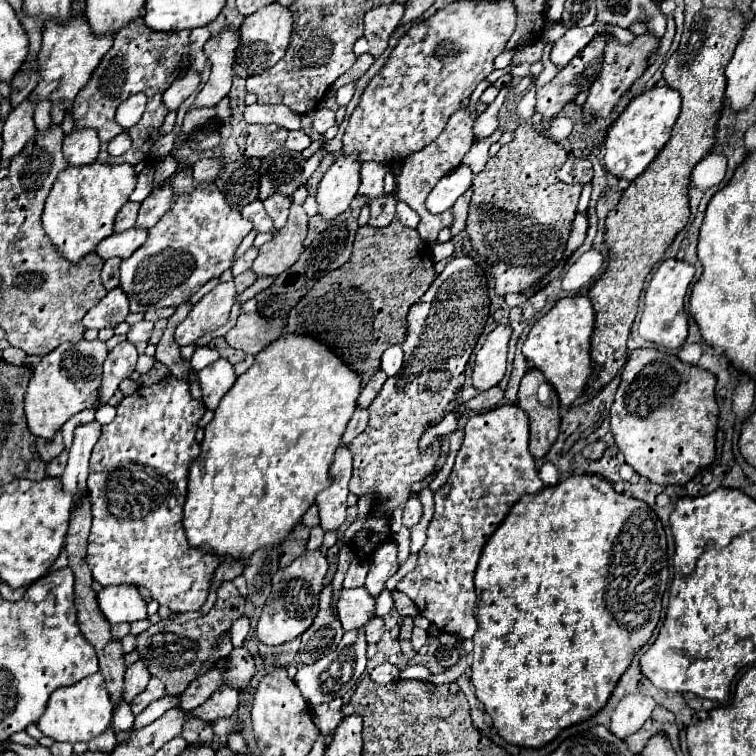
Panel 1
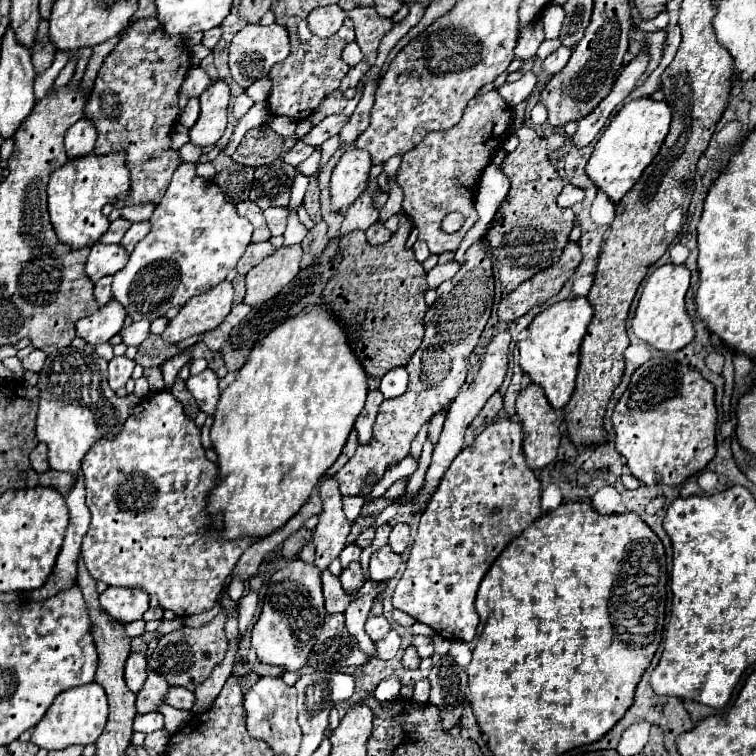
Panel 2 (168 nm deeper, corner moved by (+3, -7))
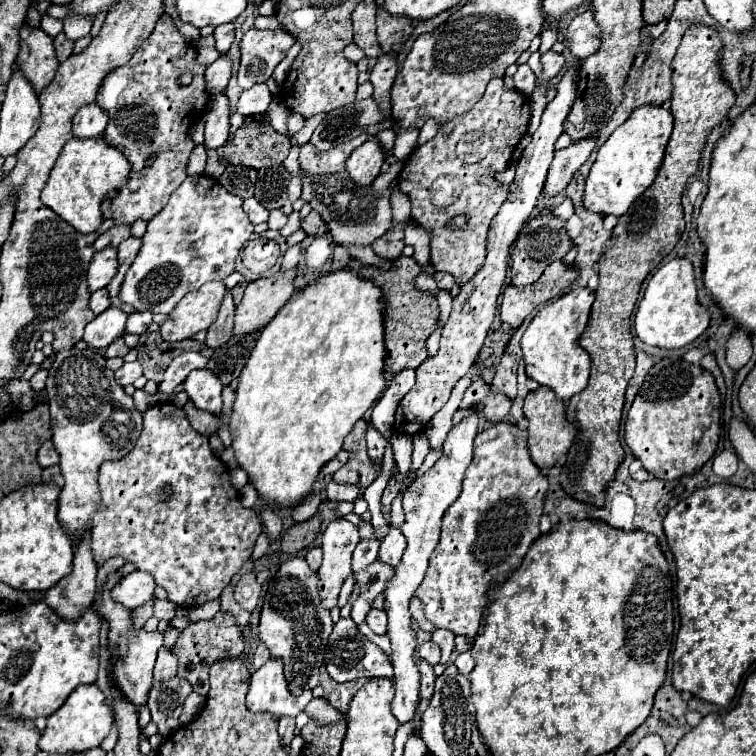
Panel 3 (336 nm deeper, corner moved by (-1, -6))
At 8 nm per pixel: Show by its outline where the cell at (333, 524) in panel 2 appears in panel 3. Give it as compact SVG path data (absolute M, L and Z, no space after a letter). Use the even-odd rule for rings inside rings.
M344 519L332 521L322 535L324 559L318 569L318 589L322 605L328 611L336 607L342 583L348 575L352 575L350 561L358 541L358 527Z

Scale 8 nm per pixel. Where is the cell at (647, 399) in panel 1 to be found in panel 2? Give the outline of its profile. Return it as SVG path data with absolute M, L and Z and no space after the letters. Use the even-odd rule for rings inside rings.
M648 360L634 370L630 384L618 400L614 414L614 444L616 450L626 458L626 466L634 478L642 484L666 484L680 486L686 478L704 470L716 454L716 404L714 386L694 368L670 360Z

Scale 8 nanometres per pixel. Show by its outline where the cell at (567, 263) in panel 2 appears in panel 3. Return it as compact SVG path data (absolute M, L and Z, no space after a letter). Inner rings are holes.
M556 261L546 267L544 275L526 287L508 285L502 293L502 305L500 305L500 319L508 323L512 329L518 329L522 321L538 307L554 297L558 293L566 291L578 277L578 271L574 267L564 267L562 261Z

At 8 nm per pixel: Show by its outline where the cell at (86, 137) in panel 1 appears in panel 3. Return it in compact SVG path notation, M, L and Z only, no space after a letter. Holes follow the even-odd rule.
M90 103L86 107L82 107L72 121L72 131L76 137L98 137L104 133L108 123L108 115L104 109L100 109L96 103Z

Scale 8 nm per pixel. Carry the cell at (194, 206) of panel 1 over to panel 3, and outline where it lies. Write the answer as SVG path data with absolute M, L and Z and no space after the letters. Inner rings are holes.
M206 175L186 177L160 215L148 223L142 247L124 277L120 299L138 311L170 313L186 293L198 291L208 281L228 277L252 231L254 225L244 215L242 199L236 199Z

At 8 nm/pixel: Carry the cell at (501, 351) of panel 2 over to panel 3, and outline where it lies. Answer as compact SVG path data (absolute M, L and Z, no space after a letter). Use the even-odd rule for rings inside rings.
M472 413L470 417L466 417L462 423L454 425L452 431L448 433L448 439L444 441L444 453L442 457L434 463L434 467L430 471L426 471L422 477L416 477L412 481L412 485L404 491L404 513L406 513L406 521L402 525L402 533L408 541L406 551L400 559L400 563L394 567L394 575L388 581L386 589L384 589L384 597L386 597L386 605L384 611L388 613L388 631L386 635L390 637L392 643L392 667L394 667L394 685L396 685L396 695L392 701L392 713L394 717L400 721L400 725L414 721L414 729L412 735L420 737L420 717L418 717L418 703L420 703L420 671L418 671L418 663L416 659L416 631L412 627L412 615L410 615L410 599L414 597L416 589L420 587L426 567L428 567L428 557L432 555L432 551L438 545L440 539L440 521L442 515L446 511L448 505L452 505L454 499L458 499L460 491L462 491L462 479L464 479L464 471L468 469L468 463L472 459L472 443L476 437L476 427L478 427L478 415Z

